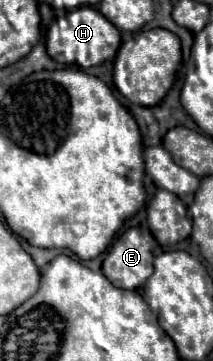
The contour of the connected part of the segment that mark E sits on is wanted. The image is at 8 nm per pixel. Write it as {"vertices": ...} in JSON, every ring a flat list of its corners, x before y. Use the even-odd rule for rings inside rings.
{"vertices":[[132,227,110,247,102,273,120,289,136,289,153,273,153,247,156,241,149,229]]}

